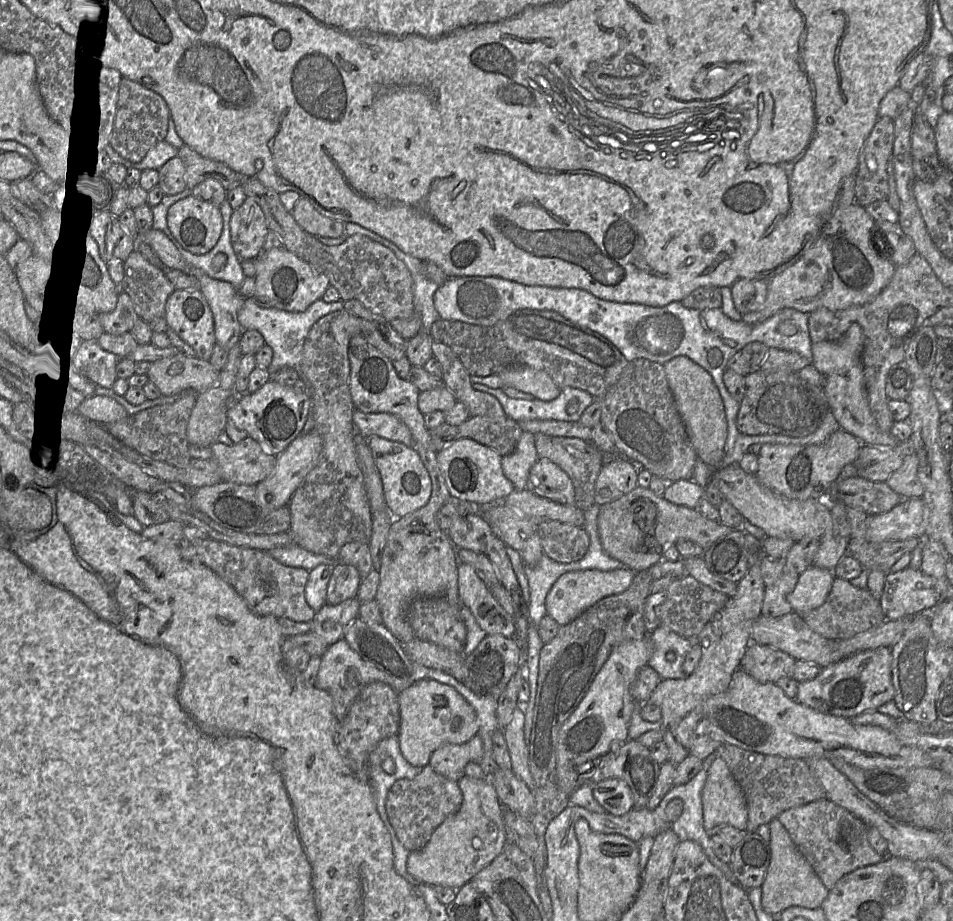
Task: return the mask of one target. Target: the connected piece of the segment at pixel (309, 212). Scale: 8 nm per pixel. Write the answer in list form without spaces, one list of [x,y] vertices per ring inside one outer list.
[[[304,197],[297,200],[291,213],[301,228],[311,235],[317,237],[339,237],[344,235],[344,222],[322,215]]]

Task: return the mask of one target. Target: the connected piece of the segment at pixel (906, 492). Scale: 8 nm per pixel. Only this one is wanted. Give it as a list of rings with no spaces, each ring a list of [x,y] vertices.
[[[913,453],[904,459],[885,482],[902,498],[920,498],[924,493],[924,486],[919,479],[918,468],[918,456]]]

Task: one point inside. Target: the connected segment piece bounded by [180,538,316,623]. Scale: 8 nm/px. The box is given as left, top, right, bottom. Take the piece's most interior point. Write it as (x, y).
(269, 587)

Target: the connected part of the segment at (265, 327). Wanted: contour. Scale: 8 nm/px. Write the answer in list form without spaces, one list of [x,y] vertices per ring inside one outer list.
[[[247,298],[238,312],[238,320],[243,330],[260,332],[264,337],[265,344],[272,348],[273,358],[267,368],[270,375],[275,374],[283,367],[291,367],[297,370],[300,377],[300,362],[304,342],[311,328],[323,316],[342,309],[344,309],[344,301],[341,299],[331,303],[319,299],[303,312],[289,312],[277,308],[263,308],[253,298]]]

